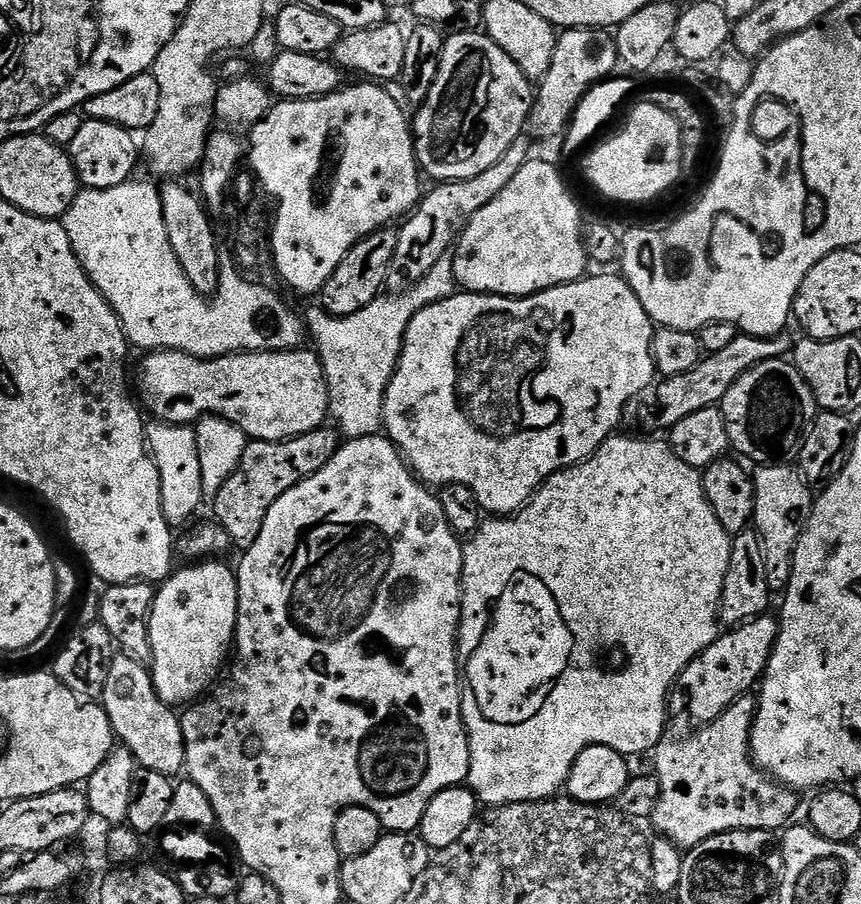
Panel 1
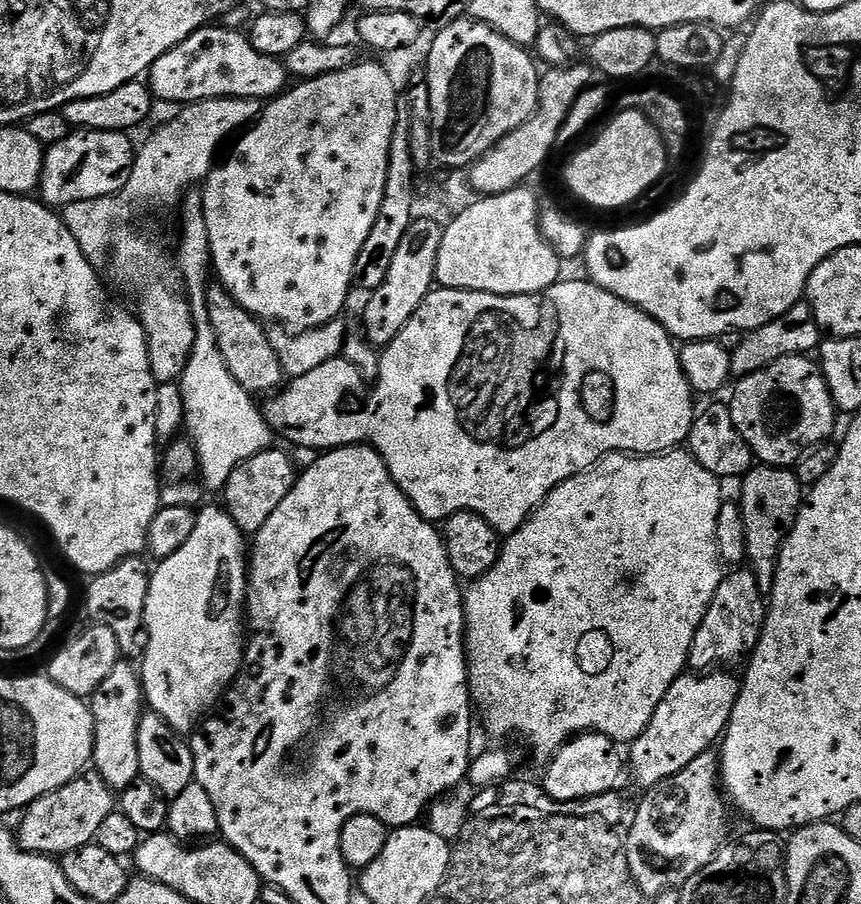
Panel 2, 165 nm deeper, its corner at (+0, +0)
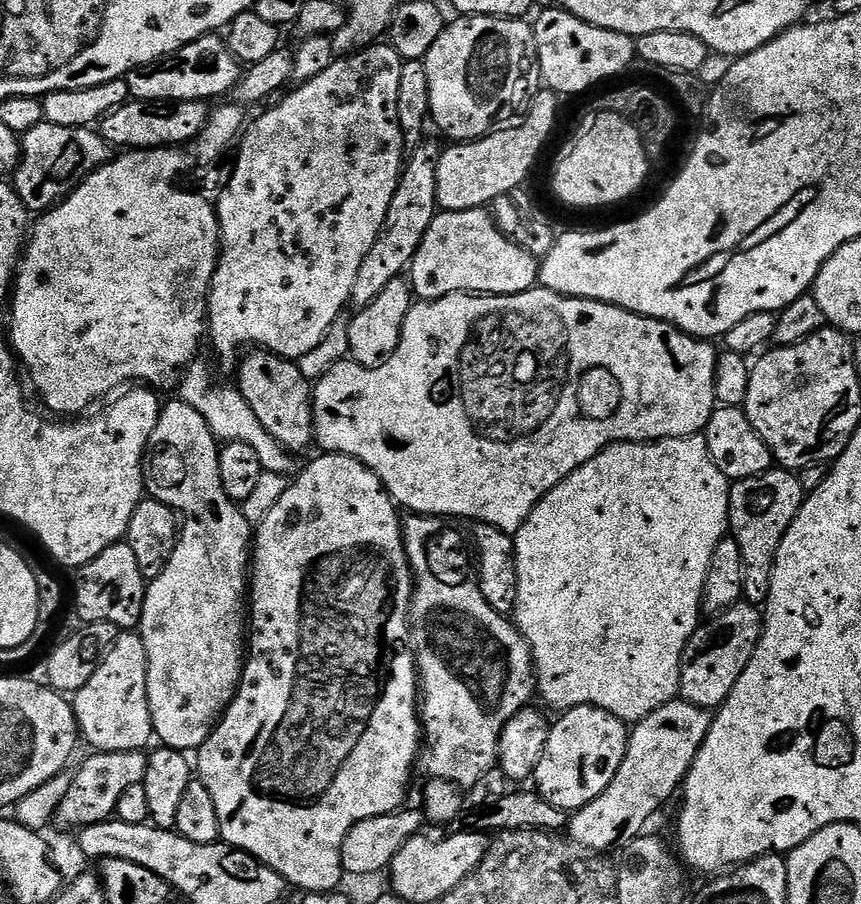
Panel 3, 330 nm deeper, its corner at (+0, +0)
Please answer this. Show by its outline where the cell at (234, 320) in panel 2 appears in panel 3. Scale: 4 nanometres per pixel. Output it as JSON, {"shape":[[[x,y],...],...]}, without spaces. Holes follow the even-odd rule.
{"shape":[[[252,350],[248,357],[238,364],[238,387],[242,398],[250,402],[250,410],[258,417],[258,422],[274,434],[274,438],[287,452],[301,454],[313,447],[316,431],[312,421],[313,385],[302,374],[299,363],[275,356],[273,352]]]}

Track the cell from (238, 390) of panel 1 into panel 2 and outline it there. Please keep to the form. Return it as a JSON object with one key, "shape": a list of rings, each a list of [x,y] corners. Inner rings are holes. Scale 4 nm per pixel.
{"shape":[[[564,278],[545,292],[535,292],[533,296],[495,296],[489,292],[467,292],[464,288],[437,287],[429,292],[422,306],[418,306],[410,322],[402,326],[398,338],[386,345],[379,362],[380,370],[374,380],[376,385],[369,396],[369,381],[349,360],[343,358],[325,362],[305,376],[289,379],[269,399],[273,400],[263,405],[266,422],[277,437],[285,436],[290,443],[300,448],[331,450],[367,442],[384,459],[396,485],[425,520],[443,522],[459,512],[473,512],[486,518],[486,522],[490,522],[490,526],[494,526],[494,530],[501,534],[517,532],[548,497],[550,490],[554,490],[566,478],[593,468],[603,456],[611,452],[659,456],[661,452],[679,449],[687,441],[698,411],[698,404],[692,401],[694,393],[684,367],[680,365],[680,353],[673,337],[641,308],[635,308],[628,301],[599,288],[587,278]]]}

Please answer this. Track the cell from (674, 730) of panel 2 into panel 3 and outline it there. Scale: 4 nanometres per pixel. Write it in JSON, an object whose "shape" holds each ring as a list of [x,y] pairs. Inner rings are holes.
{"shape":[[[677,698],[666,706],[654,710],[644,720],[639,720],[631,729],[628,737],[628,749],[622,758],[622,766],[618,766],[618,774],[614,774],[610,786],[606,786],[606,790],[602,790],[602,794],[598,798],[594,798],[584,808],[576,809],[574,815],[569,819],[566,832],[572,843],[597,854],[612,854],[608,852],[614,851],[615,848],[617,850],[627,848],[632,840],[635,840],[647,829],[644,827],[647,826],[648,819],[675,792],[677,795],[685,776],[692,769],[694,758],[710,730],[713,719],[713,713],[709,709],[699,708],[690,702]]]}

